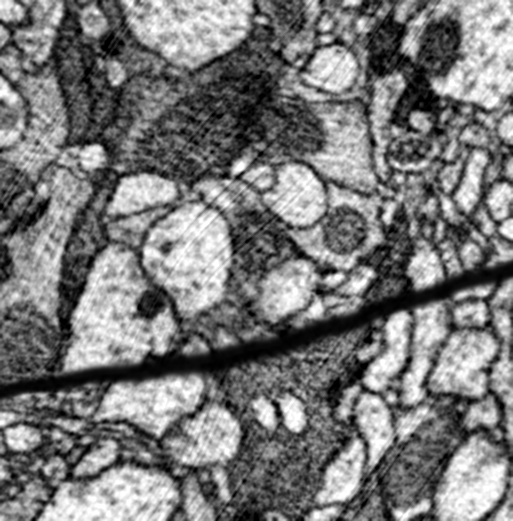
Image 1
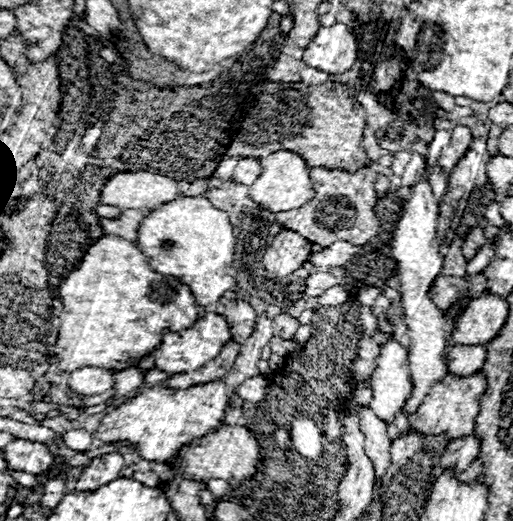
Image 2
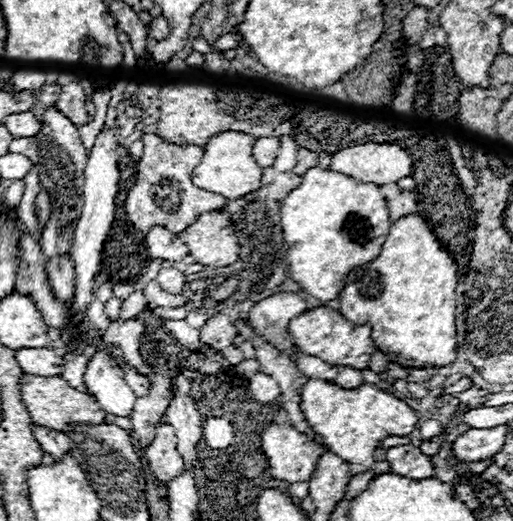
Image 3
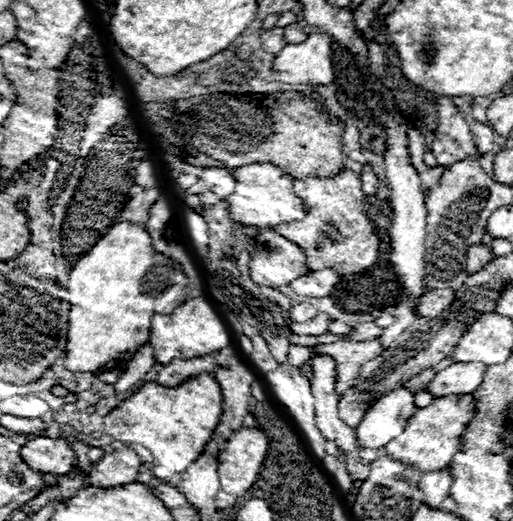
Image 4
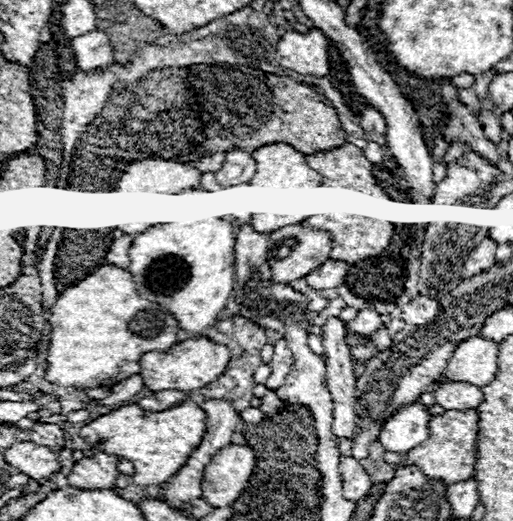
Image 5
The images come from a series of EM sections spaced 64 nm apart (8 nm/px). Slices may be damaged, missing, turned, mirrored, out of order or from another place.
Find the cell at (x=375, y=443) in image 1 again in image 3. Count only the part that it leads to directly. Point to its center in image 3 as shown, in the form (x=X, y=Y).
(x=143, y=420)

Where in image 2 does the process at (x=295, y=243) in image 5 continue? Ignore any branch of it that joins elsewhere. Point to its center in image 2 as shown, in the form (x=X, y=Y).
(x=289, y=252)

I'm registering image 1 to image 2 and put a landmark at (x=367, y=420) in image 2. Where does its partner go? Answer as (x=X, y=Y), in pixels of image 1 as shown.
(x=363, y=398)

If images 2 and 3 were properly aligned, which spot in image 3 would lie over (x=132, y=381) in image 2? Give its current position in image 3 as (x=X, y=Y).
(x=389, y=376)

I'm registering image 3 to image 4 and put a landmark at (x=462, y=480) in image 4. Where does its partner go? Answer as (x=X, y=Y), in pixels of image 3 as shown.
(x=33, y=446)

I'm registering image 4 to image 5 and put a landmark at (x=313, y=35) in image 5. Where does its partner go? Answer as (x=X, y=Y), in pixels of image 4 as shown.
(x=313, y=44)

